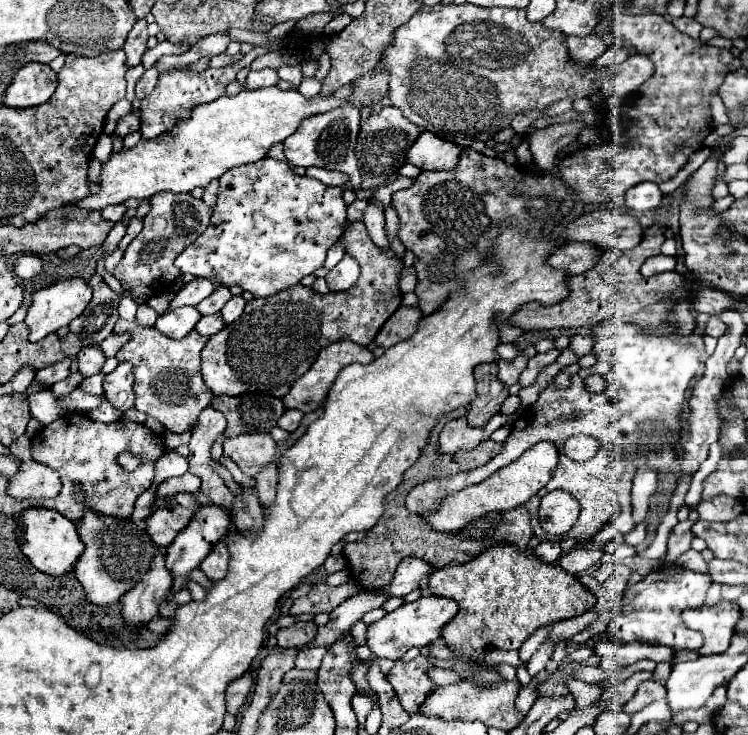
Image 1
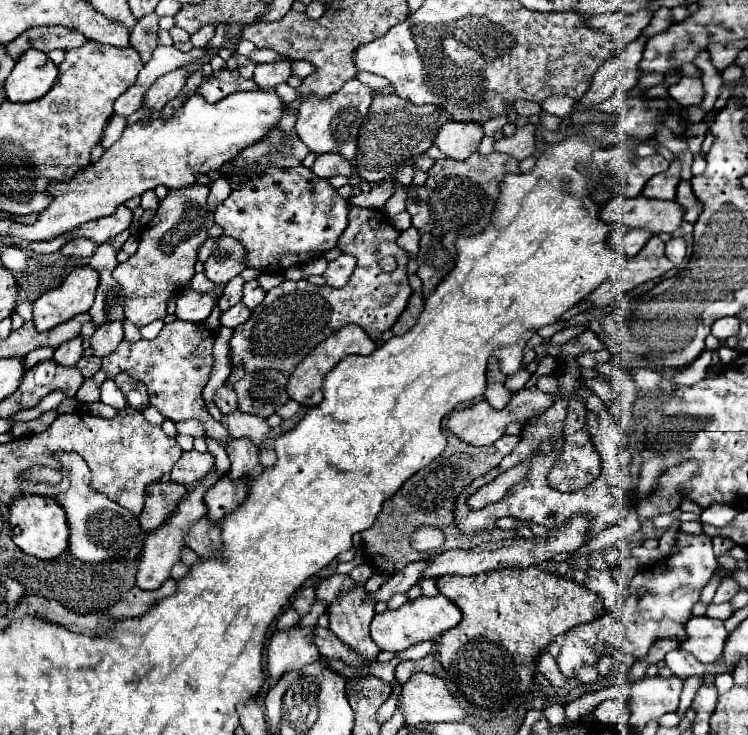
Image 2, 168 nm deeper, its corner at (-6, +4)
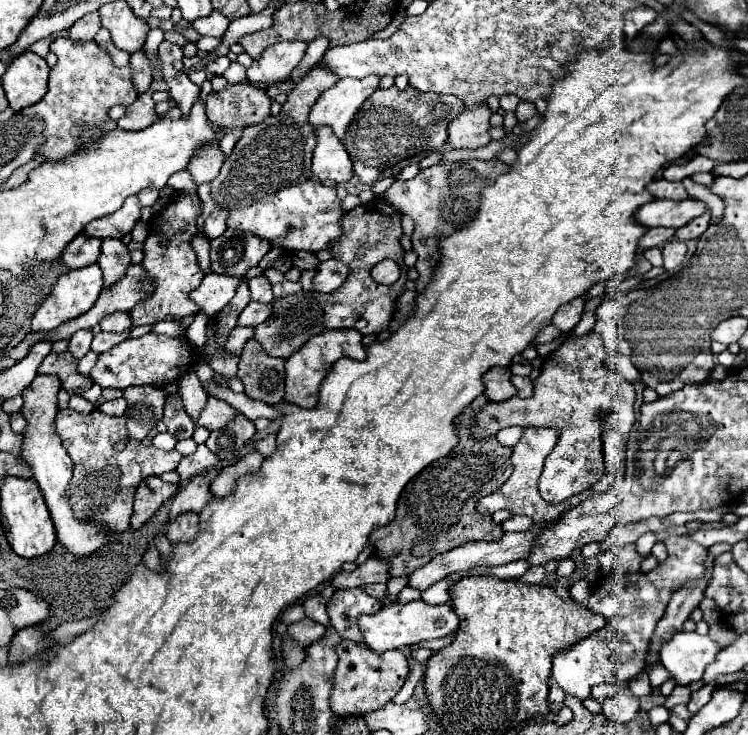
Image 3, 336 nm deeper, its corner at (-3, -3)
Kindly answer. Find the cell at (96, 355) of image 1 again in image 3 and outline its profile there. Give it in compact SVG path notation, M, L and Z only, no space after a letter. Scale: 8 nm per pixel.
M113 313L113 315L107 315L99 325L101 325L101 331L123 333L131 329L131 319L129 319L129 313Z

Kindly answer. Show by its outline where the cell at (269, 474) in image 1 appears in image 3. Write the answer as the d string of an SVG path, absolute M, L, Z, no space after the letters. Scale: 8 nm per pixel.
M269 433L265 439L257 441L255 451L257 451L257 453L261 453L263 457L269 457L269 455L275 451L275 433Z

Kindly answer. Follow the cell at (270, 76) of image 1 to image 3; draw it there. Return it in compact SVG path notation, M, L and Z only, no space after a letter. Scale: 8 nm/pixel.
M283 41L271 45L247 69L247 81L261 89L267 89L277 81L285 81L289 73L299 65L305 49L307 45L303 41Z

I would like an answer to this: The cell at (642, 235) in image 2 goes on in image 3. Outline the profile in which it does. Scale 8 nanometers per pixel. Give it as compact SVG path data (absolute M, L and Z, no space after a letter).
M649 229L641 239L639 239L639 249L649 249L649 247L661 247L669 239L673 239L675 229Z

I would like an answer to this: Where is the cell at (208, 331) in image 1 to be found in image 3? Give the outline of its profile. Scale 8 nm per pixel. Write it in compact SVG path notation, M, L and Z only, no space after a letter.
M249 303L243 313L239 315L237 319L237 325L243 325L243 327L255 327L259 323L263 323L267 317L271 315L271 305L265 305L265 303Z

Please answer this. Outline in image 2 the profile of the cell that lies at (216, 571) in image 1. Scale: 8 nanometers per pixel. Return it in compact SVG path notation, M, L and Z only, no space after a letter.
M208 516L200 518L198 522L194 522L194 526L188 530L186 538L186 546L190 550L194 550L200 558L204 556L212 556L214 552L218 552L222 548L222 540L220 540L220 528L214 526Z

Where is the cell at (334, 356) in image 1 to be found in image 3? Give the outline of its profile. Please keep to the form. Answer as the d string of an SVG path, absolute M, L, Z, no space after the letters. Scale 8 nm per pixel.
M337 329L337 331L325 331L321 335L315 335L311 341L307 341L307 345L303 345L303 349L299 349L295 355L291 355L285 361L285 399L287 403L293 403L297 407L303 409L311 409L317 405L319 397L319 385L325 379L329 367L341 359L341 357L351 357L351 359L365 359L365 345L363 345L363 335L355 329Z

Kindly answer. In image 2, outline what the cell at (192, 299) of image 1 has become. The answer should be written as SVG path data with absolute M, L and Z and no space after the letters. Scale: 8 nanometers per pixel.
M220 236L216 240L216 248L218 250L214 254L222 254L222 258L210 256L204 264L204 270L206 276L220 286L226 284L230 278L238 276L246 268L246 248L242 246L242 242L230 236Z

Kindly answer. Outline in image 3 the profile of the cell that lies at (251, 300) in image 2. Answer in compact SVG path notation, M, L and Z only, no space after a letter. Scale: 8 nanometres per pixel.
M255 277L247 281L249 291L251 291L251 299L259 301L259 303L271 303L273 301L273 293L271 293L271 285L265 277Z

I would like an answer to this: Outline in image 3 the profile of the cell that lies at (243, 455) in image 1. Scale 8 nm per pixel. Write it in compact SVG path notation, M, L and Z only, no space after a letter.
M209 397L205 409L201 411L199 423L203 427L207 427L209 431L213 431L213 429L227 427L231 421L235 421L235 417L237 417L237 409L233 409L229 403L225 403L221 399Z

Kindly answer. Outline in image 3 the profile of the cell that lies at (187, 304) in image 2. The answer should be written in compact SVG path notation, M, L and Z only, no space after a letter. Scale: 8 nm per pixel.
M211 273L201 281L201 285L195 291L189 293L189 299L195 305L199 305L201 313L207 313L207 317L213 317L233 299L239 281L241 279Z

